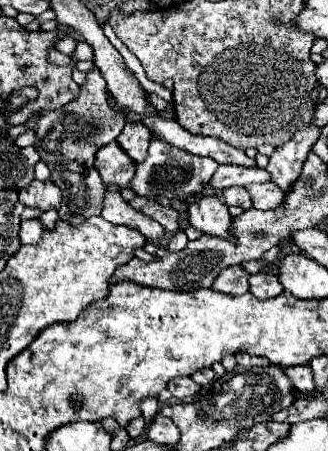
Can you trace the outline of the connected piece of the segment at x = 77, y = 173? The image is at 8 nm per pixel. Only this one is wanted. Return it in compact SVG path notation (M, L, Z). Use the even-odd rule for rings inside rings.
M96 68L86 74L86 84L80 90L80 98L66 104L58 112L44 114L36 122L34 148L40 154L42 162L50 168L52 182L62 192L58 220L68 222L70 226L80 226L86 222L86 218L98 216L102 212L104 182L98 170L94 170L94 154L108 142L114 142L116 136L122 132L122 126L124 116L108 106L106 82Z

